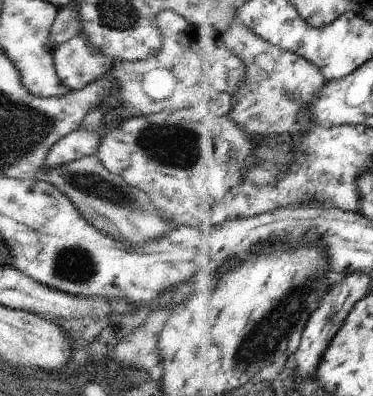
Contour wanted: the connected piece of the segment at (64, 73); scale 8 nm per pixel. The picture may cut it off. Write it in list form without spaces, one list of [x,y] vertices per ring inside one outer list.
[[[83,32],[57,46],[53,52],[57,77],[71,92],[110,73],[114,63],[119,61],[102,54]]]

